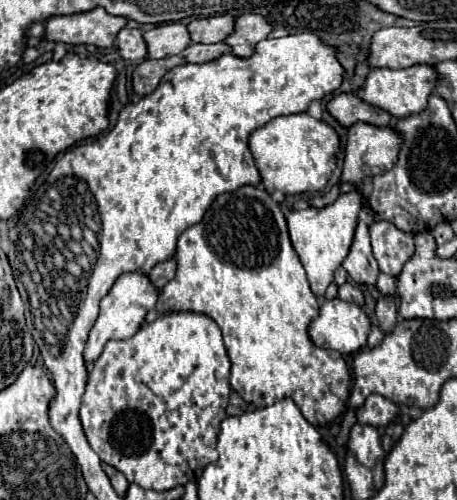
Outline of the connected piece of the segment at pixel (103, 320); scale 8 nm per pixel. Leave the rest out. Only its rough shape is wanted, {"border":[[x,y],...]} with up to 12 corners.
{"border":[[123,273],[101,299],[85,361],[127,339],[155,307],[145,273]]}

